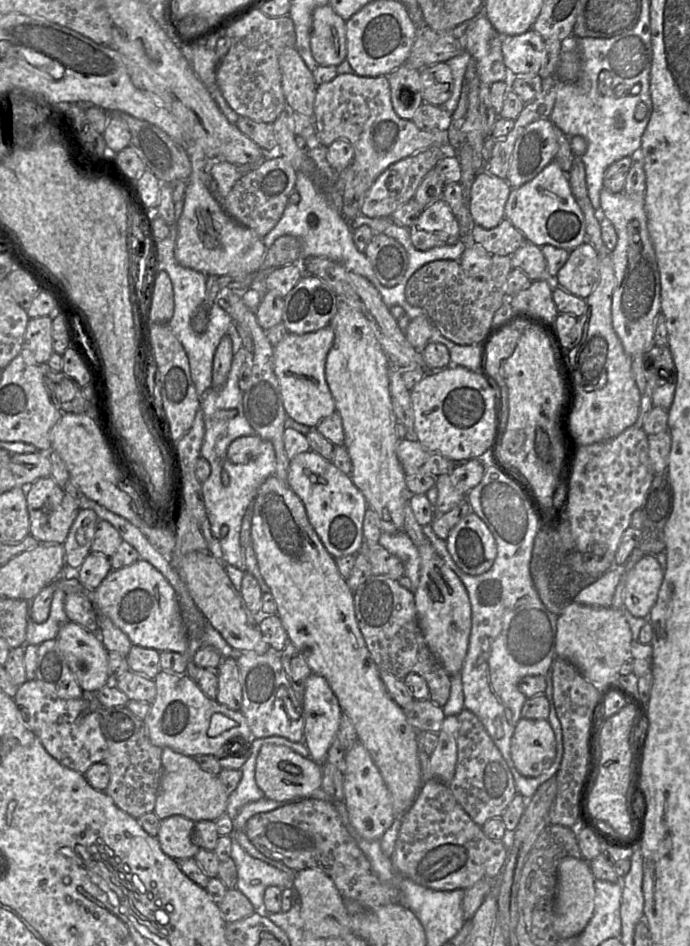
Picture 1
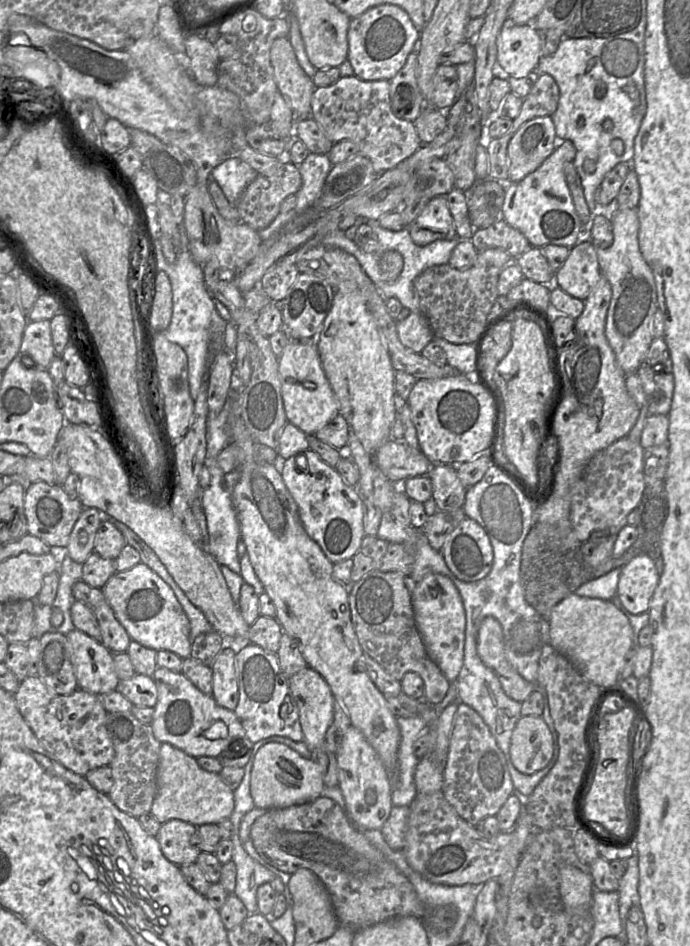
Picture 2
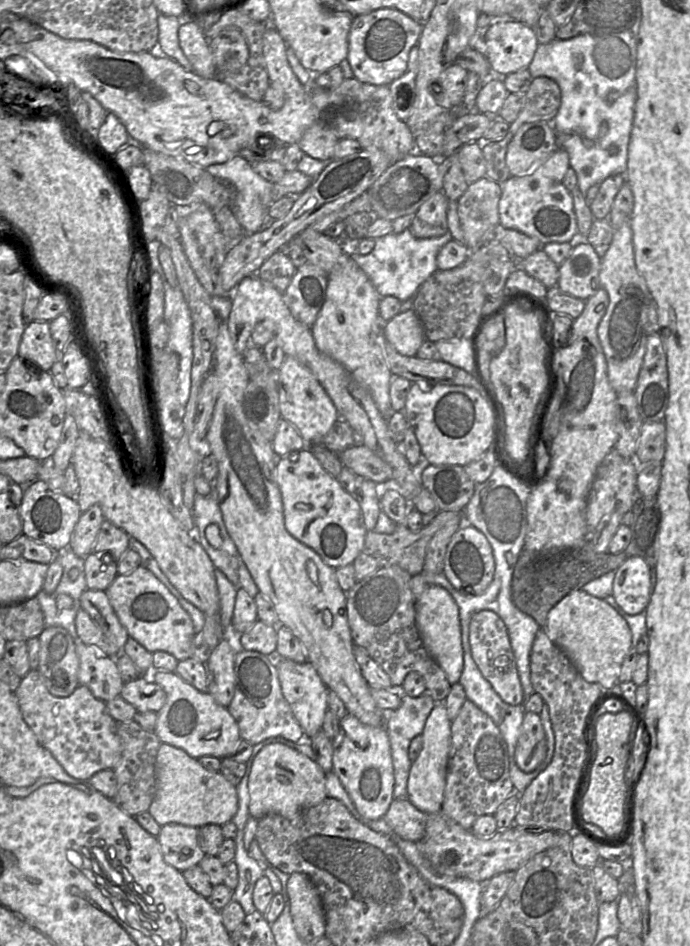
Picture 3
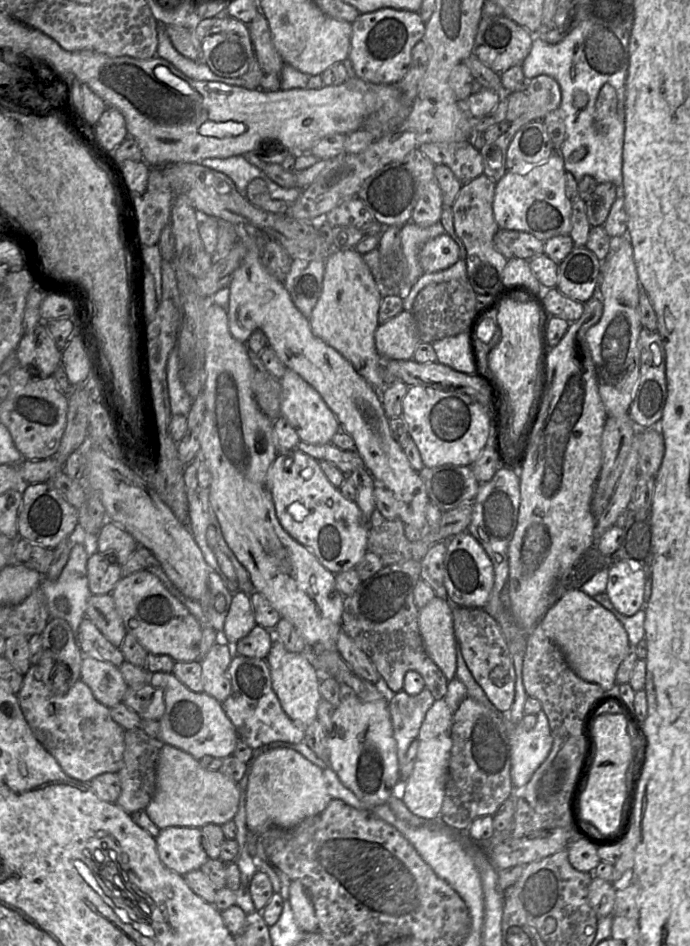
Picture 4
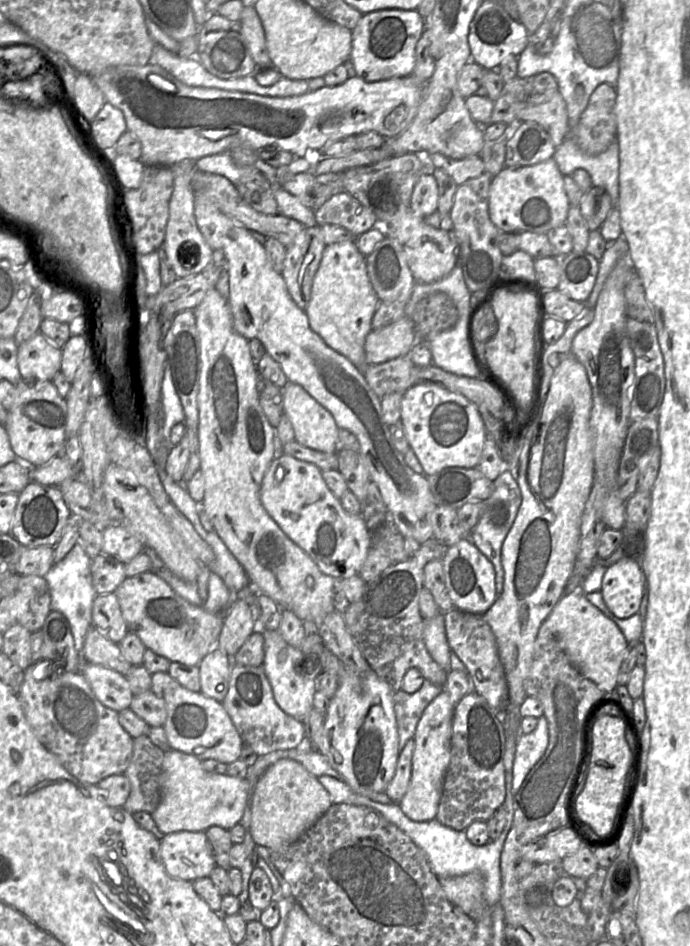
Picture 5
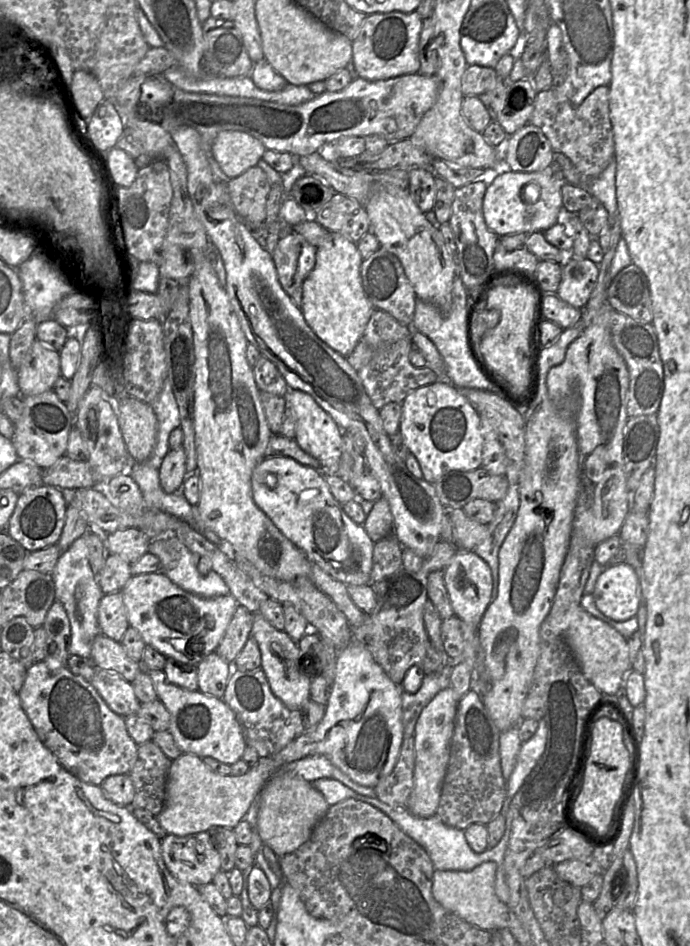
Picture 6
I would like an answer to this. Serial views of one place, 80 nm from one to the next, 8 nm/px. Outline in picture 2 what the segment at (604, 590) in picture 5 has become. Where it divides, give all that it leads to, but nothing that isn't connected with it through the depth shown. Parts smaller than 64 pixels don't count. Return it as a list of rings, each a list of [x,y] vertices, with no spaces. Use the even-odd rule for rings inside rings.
[[[636,556],[621,568],[616,596],[631,614],[648,612],[659,578],[655,562],[650,557]]]

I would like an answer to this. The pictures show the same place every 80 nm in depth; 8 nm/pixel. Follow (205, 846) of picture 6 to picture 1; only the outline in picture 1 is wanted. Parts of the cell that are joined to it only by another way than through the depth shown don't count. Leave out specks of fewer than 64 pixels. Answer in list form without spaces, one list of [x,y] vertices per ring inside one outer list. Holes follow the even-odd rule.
[[[180,815],[160,820],[157,839],[162,851],[174,860],[194,858],[200,850],[194,821]]]

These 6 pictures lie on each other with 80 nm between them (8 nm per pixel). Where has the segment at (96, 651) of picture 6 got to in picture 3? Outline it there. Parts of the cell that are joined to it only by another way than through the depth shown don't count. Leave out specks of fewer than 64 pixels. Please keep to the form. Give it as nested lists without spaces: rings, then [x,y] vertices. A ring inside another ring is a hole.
[[[79,609],[75,617],[76,637],[86,645],[96,647],[109,657],[117,657],[119,650],[103,634],[100,627],[93,621],[84,609]]]

